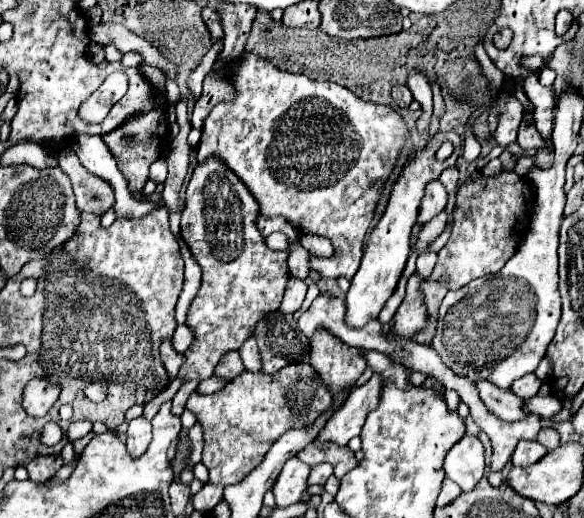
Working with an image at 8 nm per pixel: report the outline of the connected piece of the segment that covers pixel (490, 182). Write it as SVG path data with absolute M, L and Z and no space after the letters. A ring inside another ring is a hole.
M473 173L461 183L455 201L455 215L453 215L453 231L447 245L439 251L437 265L429 279L423 281L421 293L423 303L427 307L427 325L415 335L417 343L429 345L437 331L437 315L439 303L443 301L449 289L461 289L469 281L497 273L501 267L511 259L513 251L523 243L525 225L529 219L529 209L533 207L535 193L531 185L519 177L517 173L499 173L495 177L485 177L483 173ZM527 209L527 211L523 211ZM443 277L449 277L443 283Z

